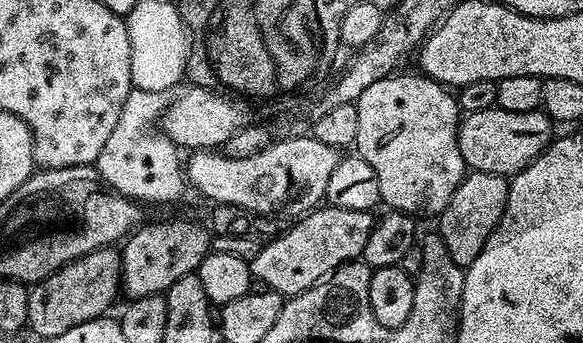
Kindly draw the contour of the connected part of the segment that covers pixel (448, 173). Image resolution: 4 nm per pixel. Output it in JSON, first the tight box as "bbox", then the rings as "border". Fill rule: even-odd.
{"bbox":[354,72,466,216],"border":[[[396,72],[390,78],[383,78],[374,84],[370,84],[370,88],[366,88],[366,92],[362,92],[362,96],[354,103],[358,112],[358,136],[356,137],[355,149],[358,151],[359,157],[366,160],[366,164],[370,164],[370,168],[374,168],[374,172],[378,172],[378,188],[380,189],[381,203],[396,212],[403,212],[413,216],[421,216],[420,214],[433,214],[439,216],[450,204],[450,200],[454,196],[454,192],[460,187],[460,182],[466,173],[464,165],[464,157],[460,151],[460,124],[462,121],[462,111],[460,103],[455,97],[452,98],[447,94],[449,91],[445,89],[439,82],[432,81],[427,76],[416,74],[404,74],[406,72]]]}

